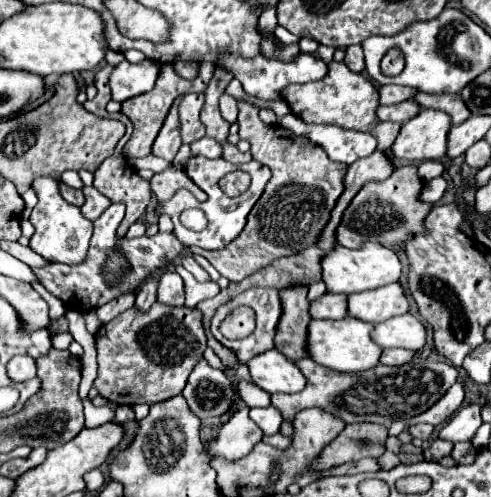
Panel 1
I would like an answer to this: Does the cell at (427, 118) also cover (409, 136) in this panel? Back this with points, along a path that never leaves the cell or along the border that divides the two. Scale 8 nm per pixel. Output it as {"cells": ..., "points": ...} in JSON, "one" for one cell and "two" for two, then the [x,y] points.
{"cells":"one","points":[[417,126]]}

